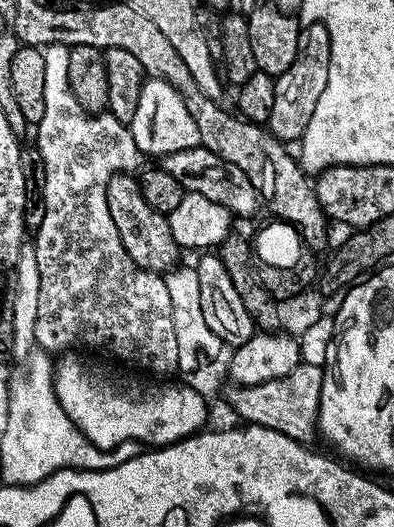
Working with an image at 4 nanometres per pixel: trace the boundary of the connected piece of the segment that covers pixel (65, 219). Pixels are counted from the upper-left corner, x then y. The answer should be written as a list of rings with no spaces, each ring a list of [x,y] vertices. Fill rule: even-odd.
[[[47,46],[42,50],[42,55],[44,56],[44,116],[36,124],[36,130],[38,130],[38,139],[36,139],[36,145],[40,156],[44,160],[44,220],[40,224],[40,228],[33,235],[32,243],[35,248],[36,258],[37,258],[37,267],[39,268],[40,274],[40,296],[39,296],[39,312],[36,315],[36,326],[35,326],[35,340],[37,345],[41,347],[43,351],[46,352],[55,352],[54,350],[61,351],[63,348],[78,348],[74,346],[91,346],[94,350],[107,350],[110,354],[115,354],[118,358],[123,358],[126,362],[135,362],[138,366],[143,366],[146,371],[154,376],[162,376],[158,374],[170,374],[175,373],[178,370],[178,349],[176,348],[176,332],[174,331],[174,317],[172,316],[172,296],[168,296],[168,288],[166,287],[166,279],[161,273],[158,272],[143,272],[137,264],[135,264],[132,259],[128,256],[128,252],[124,248],[124,244],[120,240],[120,232],[116,232],[116,224],[112,220],[112,212],[108,212],[108,200],[106,199],[106,185],[108,180],[113,174],[120,174],[123,172],[134,172],[139,169],[138,161],[140,161],[140,155],[138,149],[136,148],[136,140],[132,140],[132,132],[130,131],[129,125],[120,120],[116,120],[116,116],[109,112],[87,112],[83,110],[82,105],[76,100],[76,96],[72,92],[72,88],[68,84],[68,49],[65,46]]]

